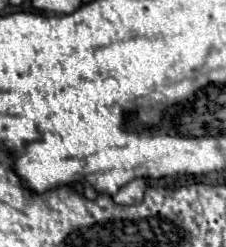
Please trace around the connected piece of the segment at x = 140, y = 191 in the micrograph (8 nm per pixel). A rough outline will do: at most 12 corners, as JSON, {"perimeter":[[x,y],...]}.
{"perimeter":[[134,179],[112,199],[136,205],[144,195],[144,179]]}

